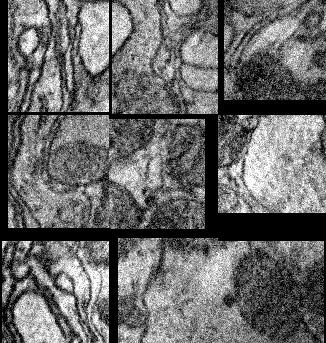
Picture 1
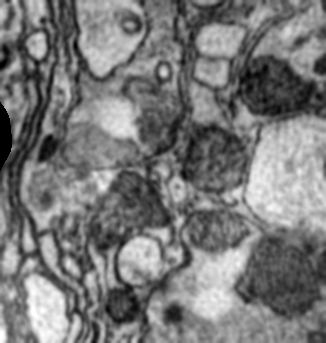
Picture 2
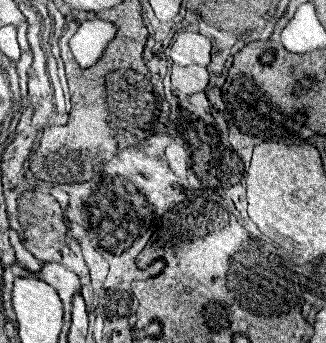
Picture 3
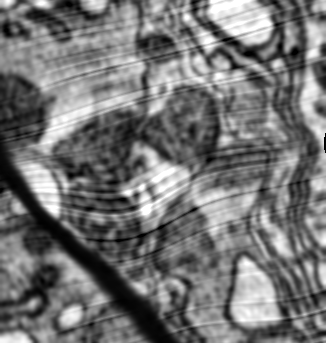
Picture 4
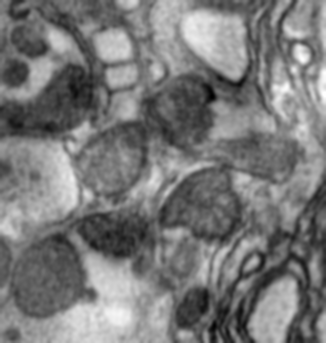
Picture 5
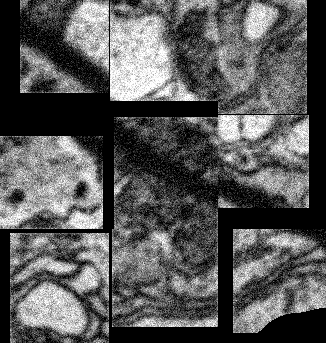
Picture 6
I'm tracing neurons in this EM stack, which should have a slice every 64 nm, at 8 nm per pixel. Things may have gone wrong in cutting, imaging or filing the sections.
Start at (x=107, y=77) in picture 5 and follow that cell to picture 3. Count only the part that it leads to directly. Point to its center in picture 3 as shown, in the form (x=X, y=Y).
(x=189, y=80)

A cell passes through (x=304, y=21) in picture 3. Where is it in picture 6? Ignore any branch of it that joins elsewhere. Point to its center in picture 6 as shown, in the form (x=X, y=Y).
(x=258, y=19)

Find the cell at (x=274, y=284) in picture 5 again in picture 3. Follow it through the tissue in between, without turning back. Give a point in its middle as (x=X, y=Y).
(x=35, y=304)

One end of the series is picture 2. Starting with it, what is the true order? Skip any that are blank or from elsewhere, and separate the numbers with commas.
2, 5, 1, 4, 6, 3

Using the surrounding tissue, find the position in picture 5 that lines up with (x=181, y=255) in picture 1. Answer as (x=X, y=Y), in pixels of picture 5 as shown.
(x=144, y=258)

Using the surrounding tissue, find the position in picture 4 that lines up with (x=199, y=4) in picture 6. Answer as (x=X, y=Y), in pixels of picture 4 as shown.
(x=25, y=249)

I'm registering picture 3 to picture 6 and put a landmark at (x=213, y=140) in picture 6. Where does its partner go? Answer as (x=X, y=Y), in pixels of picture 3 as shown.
(x=211, y=117)

